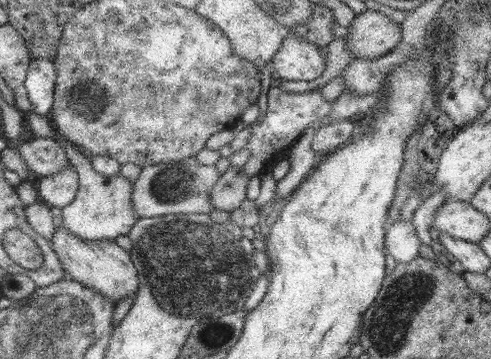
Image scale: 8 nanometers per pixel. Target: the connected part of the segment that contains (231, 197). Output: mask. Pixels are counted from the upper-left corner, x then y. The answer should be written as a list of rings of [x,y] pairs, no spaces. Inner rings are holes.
[[[230,166],[221,174],[218,183],[210,192],[211,202],[215,209],[222,211],[234,211],[246,200],[248,181],[252,176],[246,174],[244,166],[236,168]]]

